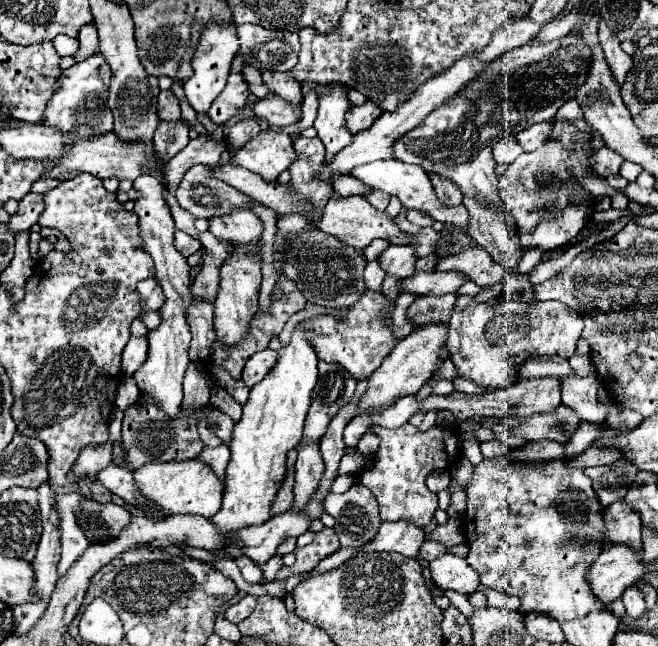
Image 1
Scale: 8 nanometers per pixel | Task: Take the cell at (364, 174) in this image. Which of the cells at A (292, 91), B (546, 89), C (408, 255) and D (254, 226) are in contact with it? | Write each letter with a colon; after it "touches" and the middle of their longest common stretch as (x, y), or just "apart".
A: apart
B: touches (410, 163)
C: apart
D: apart

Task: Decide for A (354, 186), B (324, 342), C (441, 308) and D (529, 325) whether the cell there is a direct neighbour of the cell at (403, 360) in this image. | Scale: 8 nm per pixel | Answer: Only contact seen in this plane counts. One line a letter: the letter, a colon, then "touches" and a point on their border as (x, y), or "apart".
A: apart
B: touches (383, 360)
C: touches (430, 322)
D: touches (446, 340)

